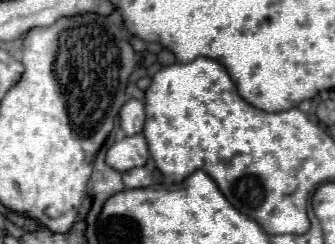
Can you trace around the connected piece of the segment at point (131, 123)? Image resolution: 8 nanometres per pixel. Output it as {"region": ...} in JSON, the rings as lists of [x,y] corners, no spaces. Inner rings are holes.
{"region":[[[126,100],[120,110],[120,128],[126,136],[142,132],[144,126],[144,104],[140,100]]]}

